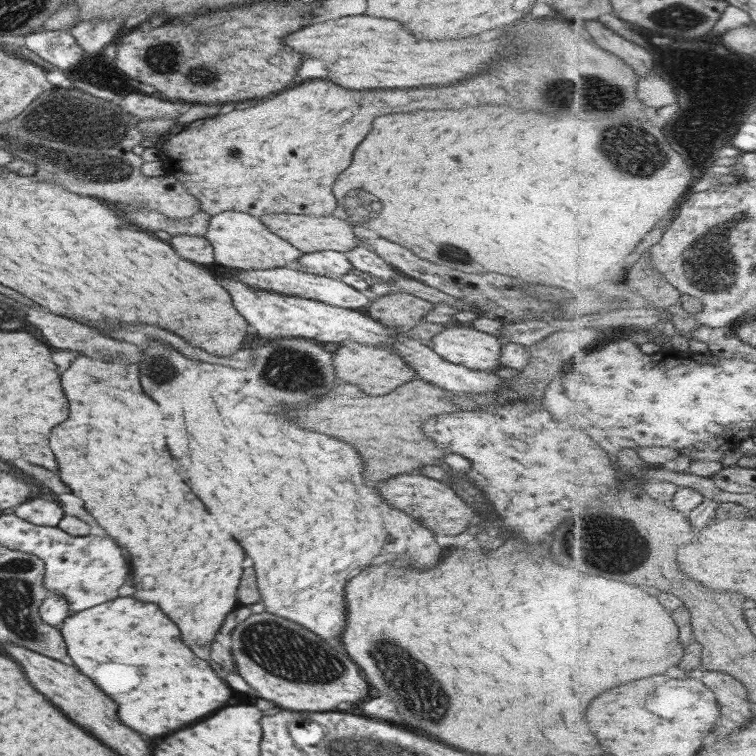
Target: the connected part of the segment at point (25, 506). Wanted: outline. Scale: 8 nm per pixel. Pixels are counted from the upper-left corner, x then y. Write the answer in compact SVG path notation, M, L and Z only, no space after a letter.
M33 497L15 507L14 515L38 526L57 527L65 513L60 502Z

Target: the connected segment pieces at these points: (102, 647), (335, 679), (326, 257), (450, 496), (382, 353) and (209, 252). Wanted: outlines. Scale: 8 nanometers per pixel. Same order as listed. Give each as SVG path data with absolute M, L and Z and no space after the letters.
M116 598L102 606L67 616L59 631L76 668L86 674L106 696L118 702L118 718L140 734L162 736L180 730L186 724L202 720L222 708L230 696L230 688L214 674L214 670L180 640L178 626L150 602Z
M266 611L252 613L246 620L239 621L231 634L232 654L238 664L238 674L258 692L260 698L270 700L276 706L308 713L328 712L334 710L340 702L358 702L368 694L366 680L360 676L358 666L348 658L346 652L332 648L317 634L312 634L311 630L287 618Z
M334 250L312 251L303 254L294 267L310 274L319 274L327 277L339 278L353 269L352 263L346 254Z
M410 474L394 476L390 480L377 483L377 493L384 502L413 516L434 534L440 533L442 536L462 534L470 526L470 522L474 522L472 508L462 498L458 498L450 486L426 476L410 476Z
M345 341L339 344L333 352L334 370L340 376L338 380L352 382L362 392L370 396L382 396L391 393L397 386L414 380L417 372L400 358L393 350L385 346L372 346L354 341Z
M176 234L168 243L174 248L176 255L190 262L204 266L215 261L213 246L205 237Z

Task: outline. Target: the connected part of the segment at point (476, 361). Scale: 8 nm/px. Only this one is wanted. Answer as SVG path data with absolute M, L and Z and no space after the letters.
M469 325L446 327L431 338L432 350L444 360L476 371L500 368L503 342Z

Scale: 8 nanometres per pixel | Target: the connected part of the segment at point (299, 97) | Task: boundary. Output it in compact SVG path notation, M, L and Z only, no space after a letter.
M310 80L246 110L234 110L226 116L218 114L190 123L177 122L159 137L160 158L165 162L167 173L177 176L211 217L229 210L258 218L272 213L331 216L339 205L334 196L338 172L346 170L352 162L352 154L370 132L372 120L390 112L406 112L406 106L410 106L410 94L402 94L402 90L358 92L324 80Z

